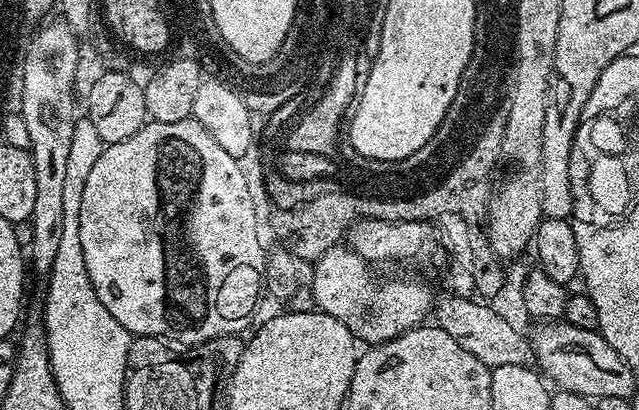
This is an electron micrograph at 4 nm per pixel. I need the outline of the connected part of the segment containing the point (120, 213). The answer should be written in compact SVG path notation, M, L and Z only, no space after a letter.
M192 117L174 123L154 123L149 121L139 129L139 133L127 137L127 141L108 144L99 157L99 161L95 161L95 166L87 177L87 185L83 185L83 201L79 201L79 242L83 245L83 262L87 264L87 277L91 277L91 285L95 289L99 301L103 301L103 305L107 305L107 313L111 313L111 317L115 317L115 321L119 321L119 325L123 325L123 329L127 329L130 336L164 339L172 341L174 344L182 343L185 346L182 348L185 349L197 349L202 345L209 345L212 339L221 339L224 335L233 335L236 331L244 329L249 314L257 307L257 298L263 295L267 251L261 248L260 233L262 232L255 221L255 205L252 204L250 194L247 193L246 182L243 181L242 174L239 173L236 158L231 153L227 153L227 149L221 148L215 142L215 137L211 137L211 133L207 133L207 129L203 129L203 125L199 125L197 120Z

